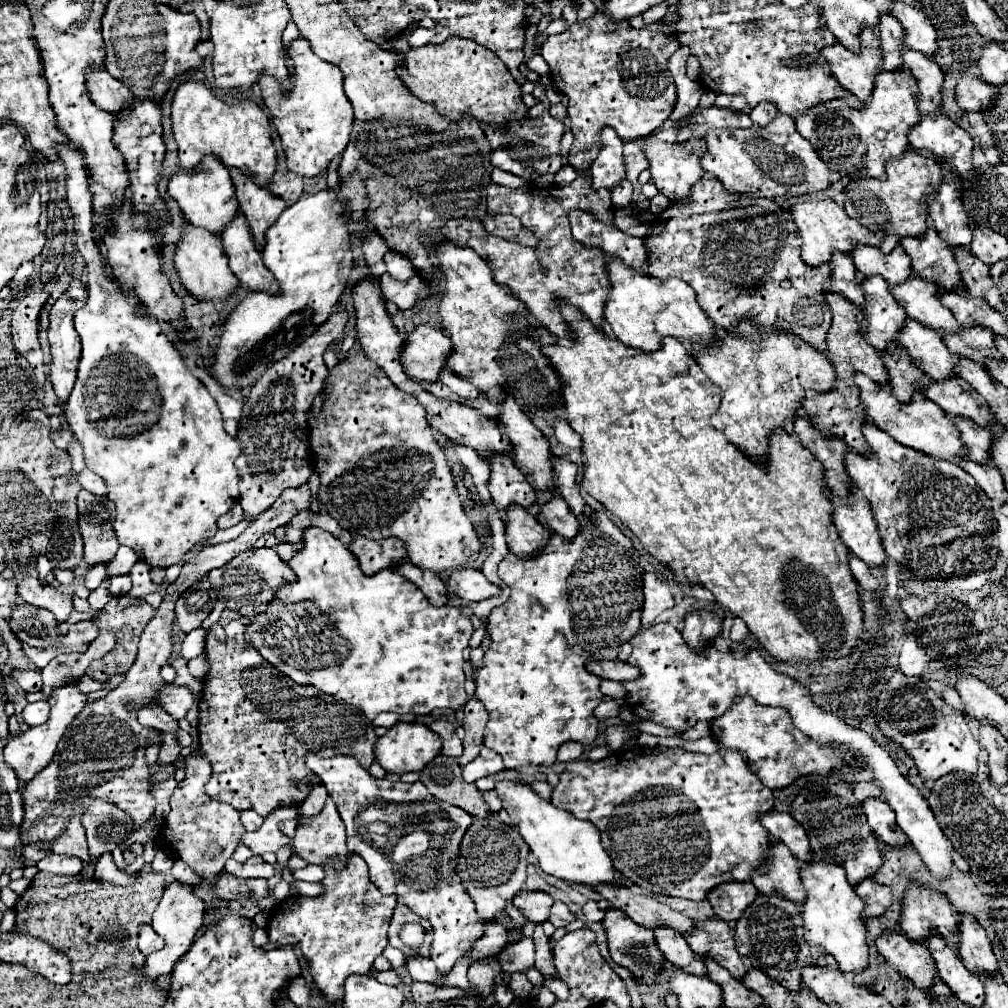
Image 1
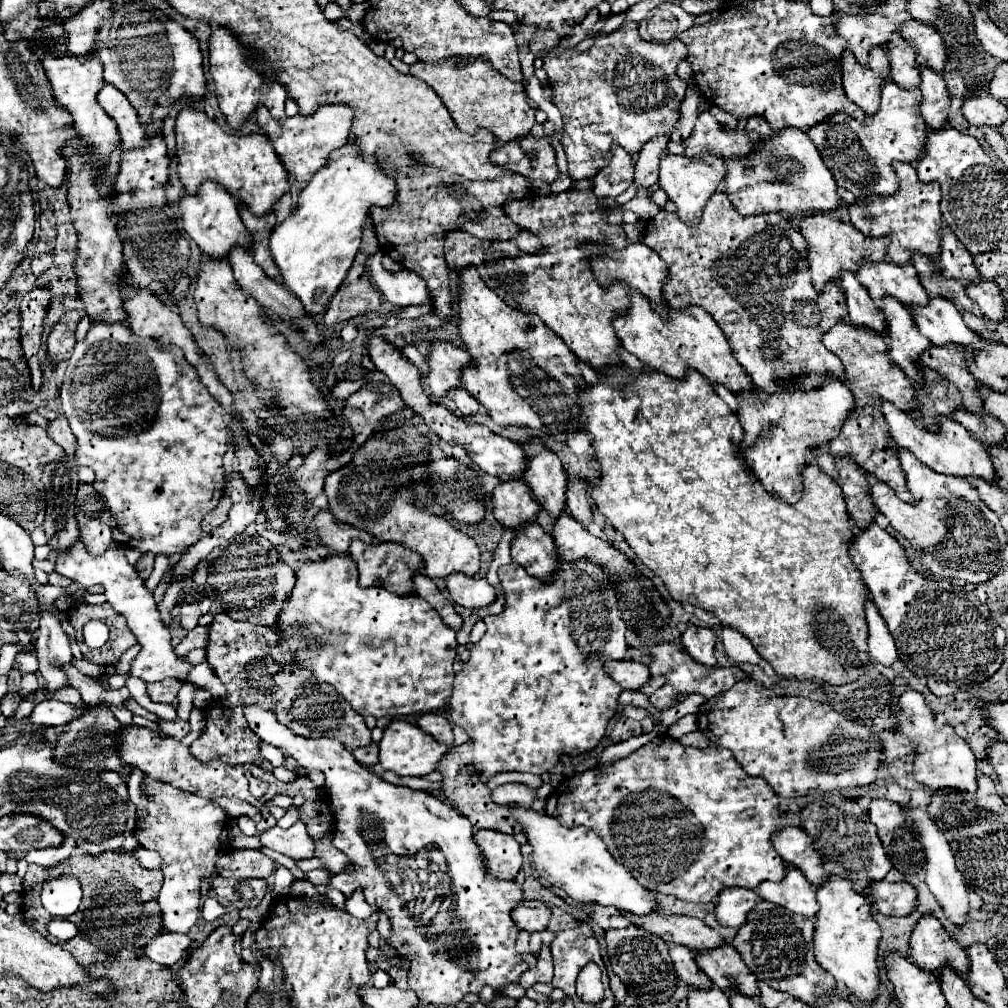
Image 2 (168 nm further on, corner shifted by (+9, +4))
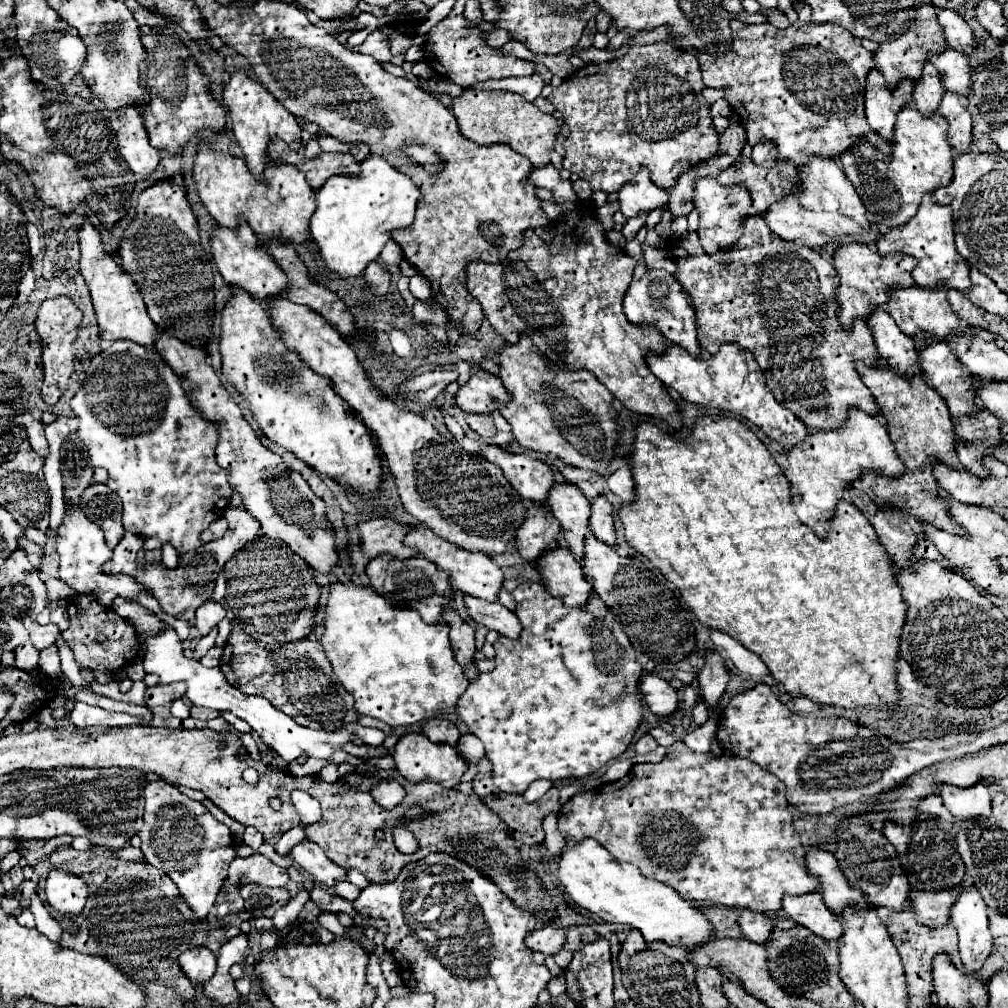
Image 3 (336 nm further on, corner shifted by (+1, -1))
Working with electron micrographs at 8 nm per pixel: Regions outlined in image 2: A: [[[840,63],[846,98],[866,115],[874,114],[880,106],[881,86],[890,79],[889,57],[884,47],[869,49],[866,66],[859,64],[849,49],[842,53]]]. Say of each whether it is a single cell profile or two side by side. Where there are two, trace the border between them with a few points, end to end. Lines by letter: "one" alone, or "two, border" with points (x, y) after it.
A: one

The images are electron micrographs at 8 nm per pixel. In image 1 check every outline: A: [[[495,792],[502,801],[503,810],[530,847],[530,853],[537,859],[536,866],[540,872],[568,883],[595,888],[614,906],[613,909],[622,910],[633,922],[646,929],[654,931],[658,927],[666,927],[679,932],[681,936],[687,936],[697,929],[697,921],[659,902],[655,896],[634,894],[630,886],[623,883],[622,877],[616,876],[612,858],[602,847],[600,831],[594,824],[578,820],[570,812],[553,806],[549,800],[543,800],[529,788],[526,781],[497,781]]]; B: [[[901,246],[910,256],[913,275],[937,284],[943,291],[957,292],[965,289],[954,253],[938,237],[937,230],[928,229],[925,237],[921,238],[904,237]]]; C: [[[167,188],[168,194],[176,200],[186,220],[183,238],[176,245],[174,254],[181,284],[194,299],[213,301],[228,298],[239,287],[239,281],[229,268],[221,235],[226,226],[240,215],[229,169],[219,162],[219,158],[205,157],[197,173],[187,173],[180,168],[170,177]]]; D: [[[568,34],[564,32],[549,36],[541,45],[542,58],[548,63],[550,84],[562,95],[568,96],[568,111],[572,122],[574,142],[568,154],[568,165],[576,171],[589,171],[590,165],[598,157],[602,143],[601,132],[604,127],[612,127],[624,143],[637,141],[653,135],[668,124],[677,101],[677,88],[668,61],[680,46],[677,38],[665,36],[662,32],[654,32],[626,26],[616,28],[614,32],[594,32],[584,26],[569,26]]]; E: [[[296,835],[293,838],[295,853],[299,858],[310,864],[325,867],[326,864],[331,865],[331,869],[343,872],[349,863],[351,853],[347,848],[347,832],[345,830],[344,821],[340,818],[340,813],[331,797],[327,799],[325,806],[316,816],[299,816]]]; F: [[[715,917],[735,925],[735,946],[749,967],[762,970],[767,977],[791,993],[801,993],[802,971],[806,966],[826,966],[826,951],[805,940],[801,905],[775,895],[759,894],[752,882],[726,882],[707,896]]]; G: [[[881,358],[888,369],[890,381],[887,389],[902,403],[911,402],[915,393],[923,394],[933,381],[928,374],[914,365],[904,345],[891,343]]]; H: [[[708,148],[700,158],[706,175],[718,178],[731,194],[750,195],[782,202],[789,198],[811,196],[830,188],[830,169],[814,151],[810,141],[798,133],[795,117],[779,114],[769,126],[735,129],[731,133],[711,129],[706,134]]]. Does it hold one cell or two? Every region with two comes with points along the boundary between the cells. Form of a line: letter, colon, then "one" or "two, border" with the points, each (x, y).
A: two, border (623, 883), (619, 886), (600, 884), (595, 888)
B: one
C: two, border (186, 221), (191, 225), (202, 227), (208, 232), (220, 235)
D: one
E: one
F: two, border (759, 894), (744, 909), (733, 923)
G: one
H: one

